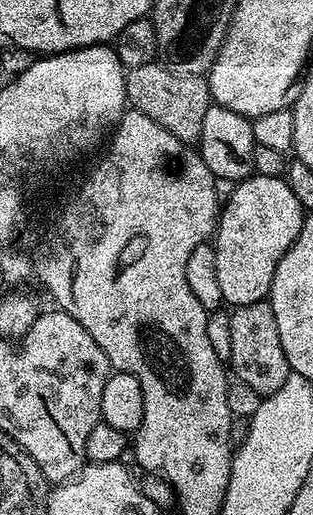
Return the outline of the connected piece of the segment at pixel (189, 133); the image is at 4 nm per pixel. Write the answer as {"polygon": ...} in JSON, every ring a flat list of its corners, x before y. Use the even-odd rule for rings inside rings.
{"polygon":[[161,63,141,65,126,75,126,99,130,109,148,115,164,131,172,131,176,139,193,146,204,131,204,115,212,104,210,83,205,76,177,73]]}

